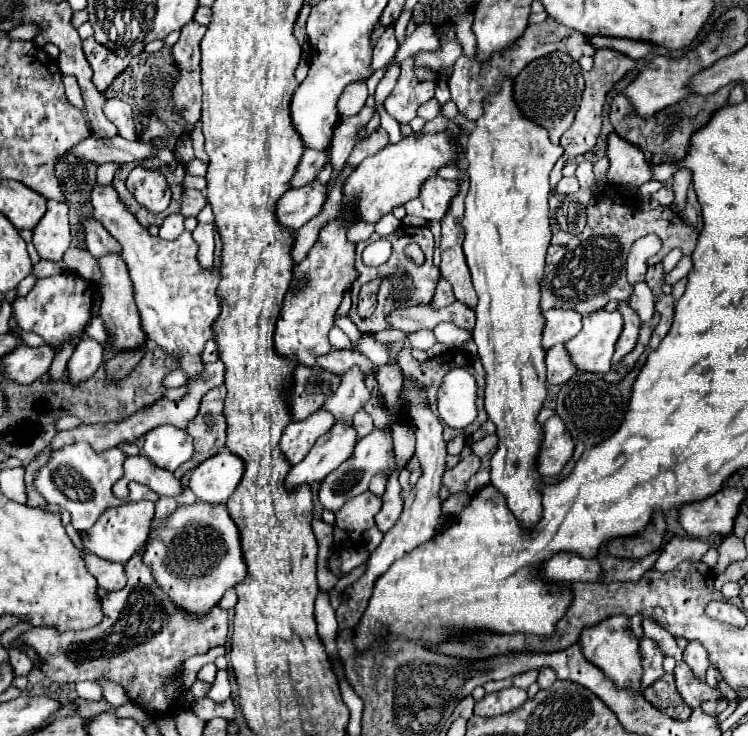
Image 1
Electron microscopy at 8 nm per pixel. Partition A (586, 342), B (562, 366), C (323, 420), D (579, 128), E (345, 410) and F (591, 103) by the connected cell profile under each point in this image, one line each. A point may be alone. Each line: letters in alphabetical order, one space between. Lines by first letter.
A
B
C
D F
E

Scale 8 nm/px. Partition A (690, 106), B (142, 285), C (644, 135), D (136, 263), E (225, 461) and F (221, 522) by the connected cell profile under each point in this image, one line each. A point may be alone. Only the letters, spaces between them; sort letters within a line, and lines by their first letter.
A C
B D
E
F

